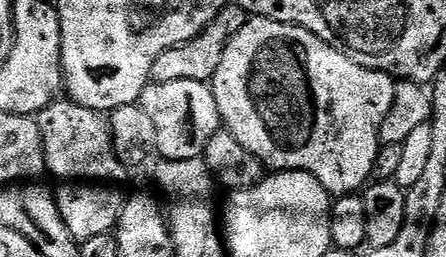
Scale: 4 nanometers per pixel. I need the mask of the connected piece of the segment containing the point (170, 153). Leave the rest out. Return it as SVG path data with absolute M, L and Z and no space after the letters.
M201 81L148 83L141 98L145 115L153 123L155 153L163 161L198 161L209 139L221 128L217 99L210 84Z

